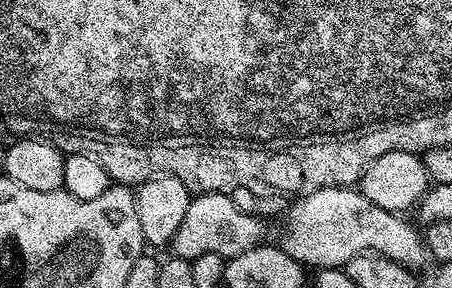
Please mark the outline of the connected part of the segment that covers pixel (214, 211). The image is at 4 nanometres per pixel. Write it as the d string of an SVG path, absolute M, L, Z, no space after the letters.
M203 193L194 196L187 207L187 215L183 215L183 223L179 223L179 227L172 235L172 256L182 257L188 261L193 261L199 255L207 255L208 253L214 253L215 255L219 255L226 259L239 255L262 240L261 221L259 218L260 216L252 213L239 211L239 207L235 207L235 203L230 194Z

